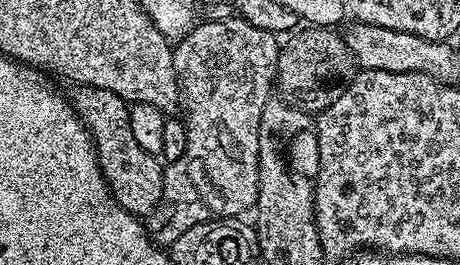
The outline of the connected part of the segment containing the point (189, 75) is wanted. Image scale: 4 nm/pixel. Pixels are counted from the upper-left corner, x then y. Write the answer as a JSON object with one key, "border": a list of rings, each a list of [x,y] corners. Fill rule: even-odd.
{"border":[[[233,17],[226,20],[200,21],[193,26],[192,32],[185,35],[172,48],[172,56],[174,57],[174,73],[176,78],[180,80],[180,102],[182,111],[188,114],[186,118],[186,126],[188,128],[188,148],[186,153],[182,153],[182,157],[178,157],[178,161],[167,164],[164,167],[164,184],[162,185],[162,197],[160,204],[151,211],[146,217],[146,226],[148,228],[148,236],[152,238],[153,243],[157,247],[165,249],[171,248],[174,241],[178,241],[178,237],[182,237],[182,233],[186,233],[186,229],[194,229],[194,225],[199,223],[211,223],[216,220],[231,220],[233,217],[240,217],[243,211],[251,212],[256,205],[258,197],[258,121],[262,117],[262,109],[266,105],[266,101],[273,94],[274,80],[276,77],[276,62],[280,56],[280,43],[277,36],[266,29],[254,29],[254,25],[250,25],[246,21],[242,21],[239,17]],[[207,175],[220,175],[220,195],[216,192],[216,187],[207,179]]]}

